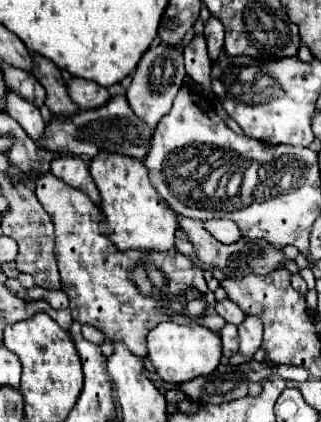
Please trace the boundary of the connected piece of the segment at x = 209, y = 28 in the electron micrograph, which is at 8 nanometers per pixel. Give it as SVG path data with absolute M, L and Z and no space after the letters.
M214 16L204 26L204 38L208 44L208 56L212 58L212 62L216 62L224 46L224 26Z

